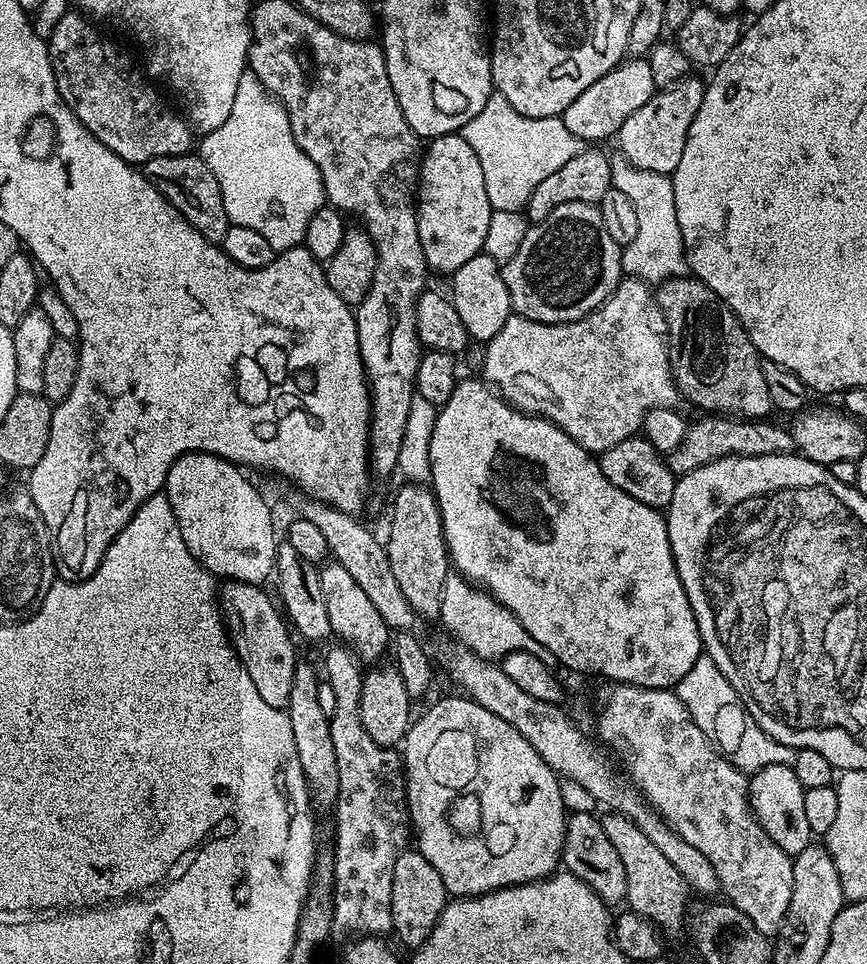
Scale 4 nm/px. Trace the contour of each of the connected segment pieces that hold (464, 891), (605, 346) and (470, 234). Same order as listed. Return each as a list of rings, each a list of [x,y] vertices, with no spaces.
[[[457,695],[430,705],[421,716],[419,713],[402,741],[415,847],[438,870],[442,886],[452,898],[481,896],[499,888],[542,880],[557,871],[562,860],[566,809],[561,777],[510,722],[483,709],[467,695]]]
[[[624,278],[600,307],[593,310],[589,316],[583,316],[580,320],[571,320],[568,324],[543,324],[513,314],[506,322],[506,326],[502,326],[502,330],[498,330],[498,334],[494,334],[494,338],[487,341],[485,348],[488,349],[484,352],[482,376],[512,407],[520,412],[527,412],[530,416],[541,416],[543,420],[548,420],[566,434],[570,434],[570,438],[574,438],[574,442],[578,442],[578,446],[582,446],[587,452],[599,454],[610,450],[610,446],[618,446],[618,442],[637,435],[643,429],[644,419],[646,414],[650,414],[650,410],[676,408],[681,403],[682,397],[676,388],[676,379],[672,376],[672,363],[668,361],[670,344],[666,339],[667,330],[668,323],[665,322],[662,310],[656,304],[653,289],[641,279]]]
[[[463,135],[433,136],[429,144],[422,152],[415,202],[418,238],[429,269],[451,274],[485,251],[493,208],[487,197],[482,163]]]

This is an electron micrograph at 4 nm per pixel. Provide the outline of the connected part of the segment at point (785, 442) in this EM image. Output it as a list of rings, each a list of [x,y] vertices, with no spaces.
[[[708,414],[705,420],[689,423],[686,438],[682,446],[667,453],[668,468],[676,477],[690,474],[690,470],[698,470],[698,466],[706,466],[715,460],[727,456],[765,456],[766,454],[793,455],[797,451],[791,431],[780,424],[770,424],[765,419],[733,418],[728,414]]]

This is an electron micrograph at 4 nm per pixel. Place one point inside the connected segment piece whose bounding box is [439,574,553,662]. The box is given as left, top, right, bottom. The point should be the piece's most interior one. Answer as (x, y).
(481, 625)

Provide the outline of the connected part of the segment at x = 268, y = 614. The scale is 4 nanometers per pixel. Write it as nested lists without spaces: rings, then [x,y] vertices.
[[[229,580],[219,589],[218,600],[228,638],[242,666],[246,666],[246,674],[250,674],[250,682],[254,682],[258,695],[268,705],[284,710],[290,702],[298,657],[296,648],[292,645],[294,636],[287,619],[282,615],[277,601],[273,597],[272,601],[264,590],[258,584]]]

